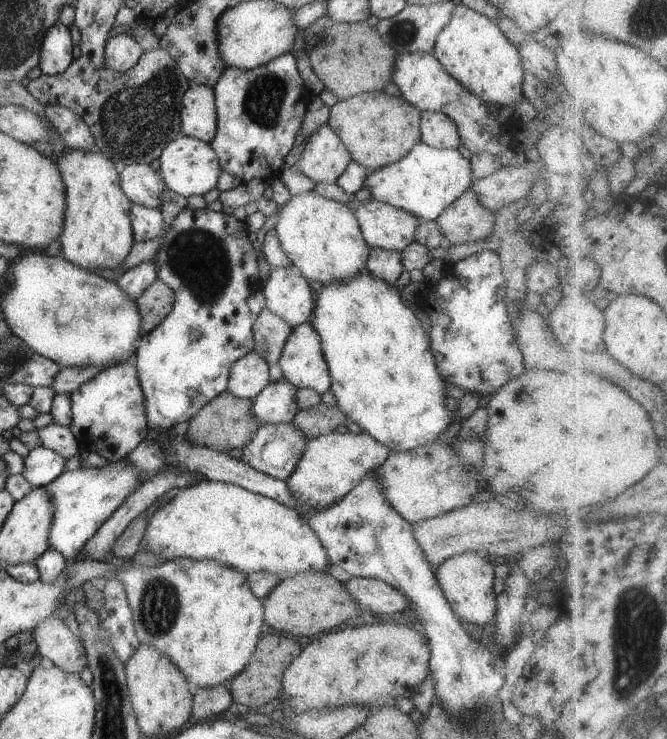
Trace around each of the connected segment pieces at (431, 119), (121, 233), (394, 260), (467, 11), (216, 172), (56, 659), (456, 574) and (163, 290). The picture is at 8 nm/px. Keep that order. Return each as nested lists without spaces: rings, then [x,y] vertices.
[[[421,112],[421,142],[438,149],[458,149],[461,139],[456,124],[441,113]]]
[[[79,149],[66,150],[63,156],[55,158],[66,192],[67,208],[62,233],[58,240],[62,247],[60,256],[67,262],[79,268],[95,270],[119,269],[130,254],[133,238],[129,211],[133,203],[122,192],[119,184],[119,174],[112,161],[105,158],[99,151],[96,153]]]
[[[383,249],[371,250],[366,271],[371,276],[387,284],[394,285],[404,271],[400,252]]]
[[[465,5],[452,10],[452,20],[437,37],[432,54],[452,79],[486,103],[514,107],[525,99],[521,87],[526,72],[518,48],[500,31],[498,22]]]
[[[181,134],[171,144],[165,146],[159,159],[160,170],[158,172],[165,186],[187,199],[193,195],[203,196],[216,188],[219,183],[222,170],[210,143]]]
[[[57,613],[38,622],[31,631],[36,652],[46,656],[68,673],[79,674],[87,668],[87,656],[81,638],[73,634]]]
[[[463,553],[446,560],[435,570],[437,584],[456,617],[466,623],[485,626],[497,612],[497,595],[494,592],[495,568],[480,553]]]
[[[157,279],[135,300],[141,315],[142,336],[149,334],[172,311],[175,295],[163,281]]]

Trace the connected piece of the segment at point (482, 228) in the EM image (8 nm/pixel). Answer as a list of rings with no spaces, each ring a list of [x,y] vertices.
[[[471,188],[453,201],[435,221],[445,244],[476,243],[490,238],[495,214],[476,199]]]

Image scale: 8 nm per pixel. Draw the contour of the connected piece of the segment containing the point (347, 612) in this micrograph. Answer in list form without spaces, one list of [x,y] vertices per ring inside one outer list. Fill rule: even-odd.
[[[304,572],[282,579],[263,600],[263,608],[266,630],[304,638],[348,624],[352,618],[355,619],[362,613],[360,606],[346,591],[345,584],[342,585],[330,574],[320,572]]]

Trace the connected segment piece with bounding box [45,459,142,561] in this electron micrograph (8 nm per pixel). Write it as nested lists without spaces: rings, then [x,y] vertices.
[[[126,459],[110,463],[103,468],[65,471],[45,487],[53,507],[52,527],[49,528],[49,547],[60,552],[66,561],[80,555],[81,549],[84,549],[100,526],[110,519],[110,516],[141,484],[137,471],[126,462]]]

